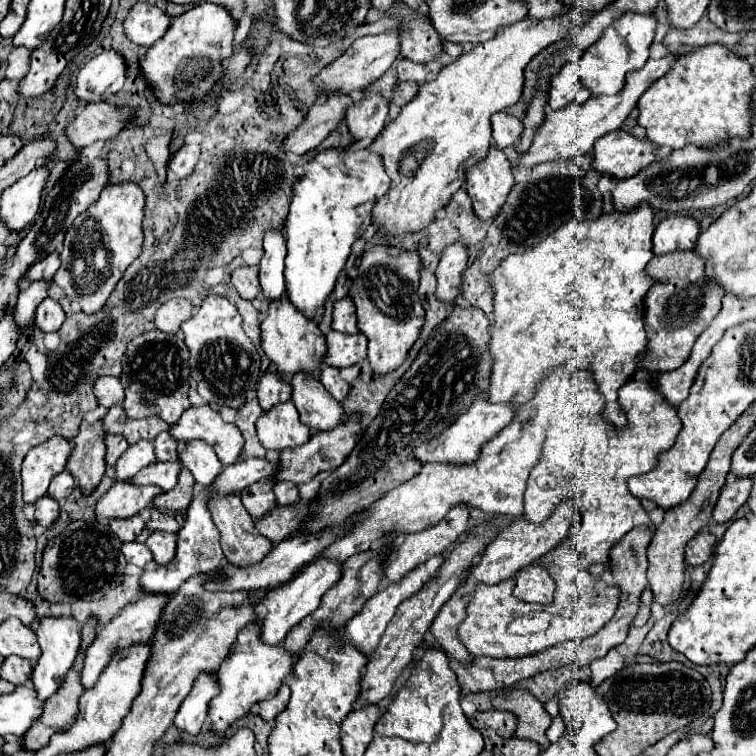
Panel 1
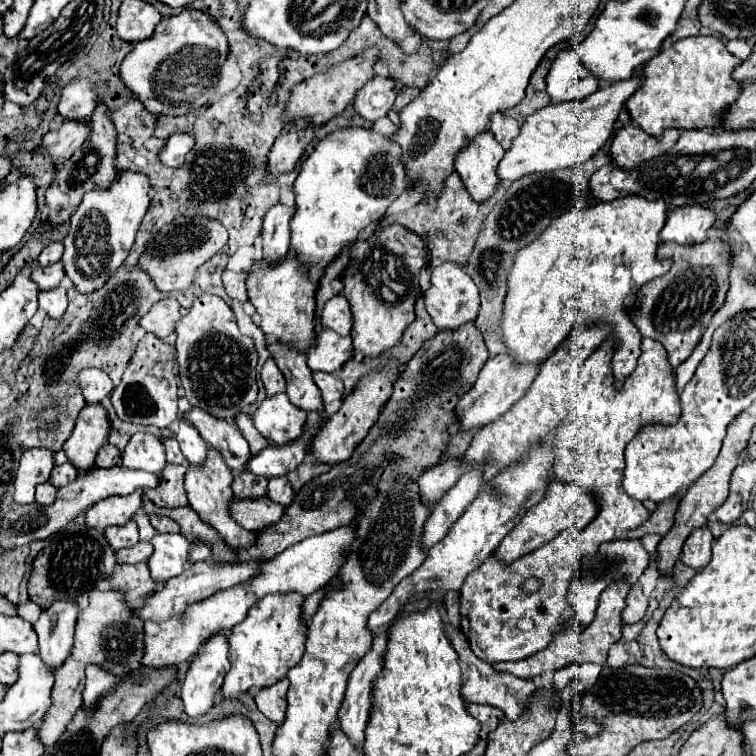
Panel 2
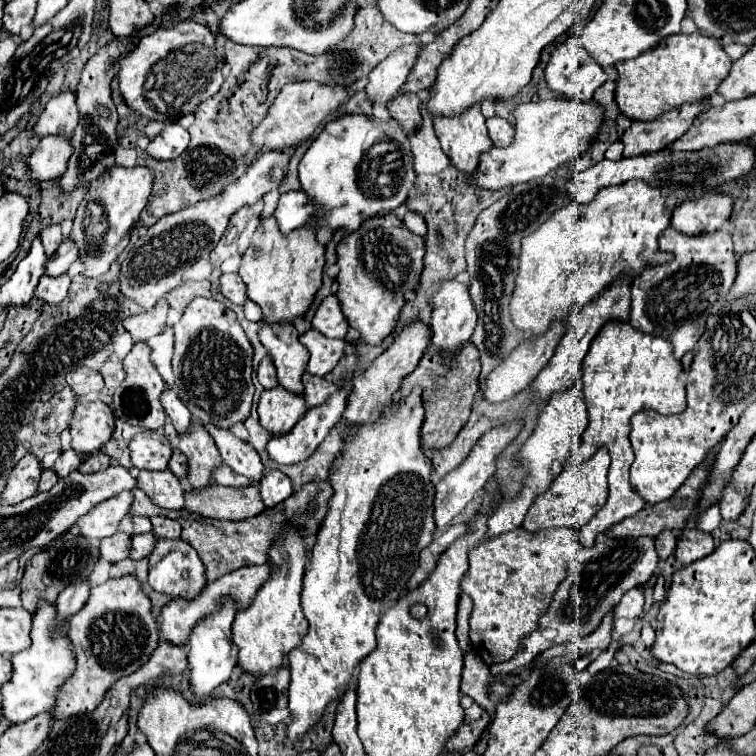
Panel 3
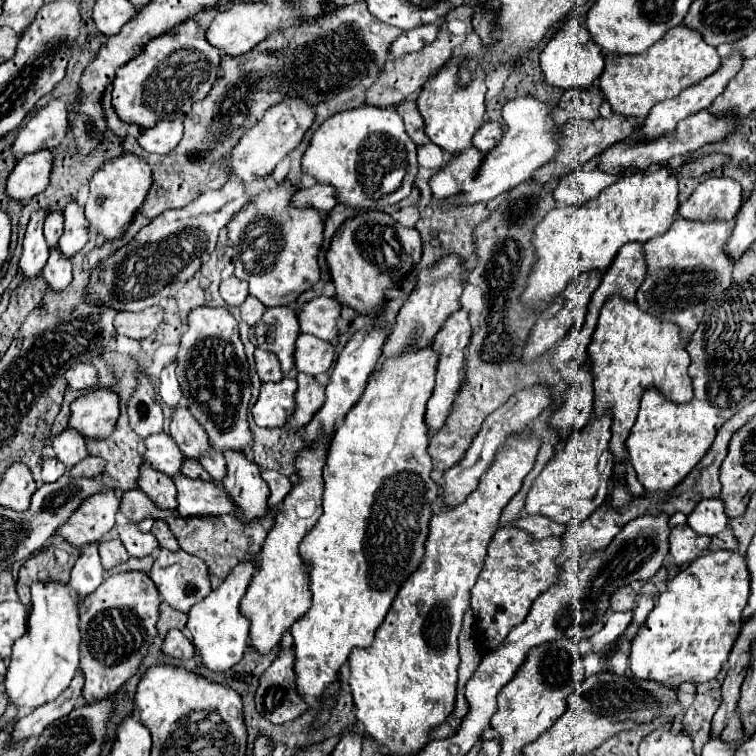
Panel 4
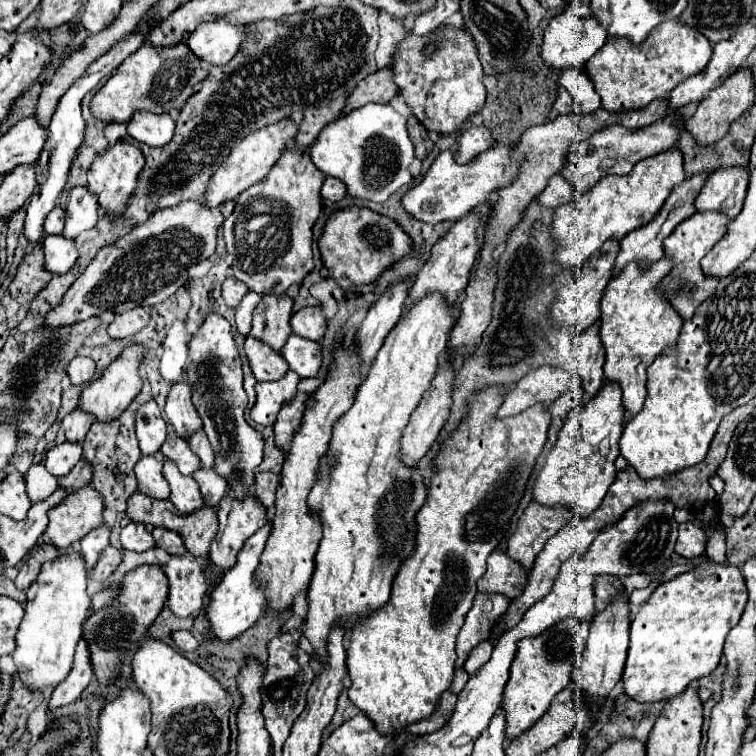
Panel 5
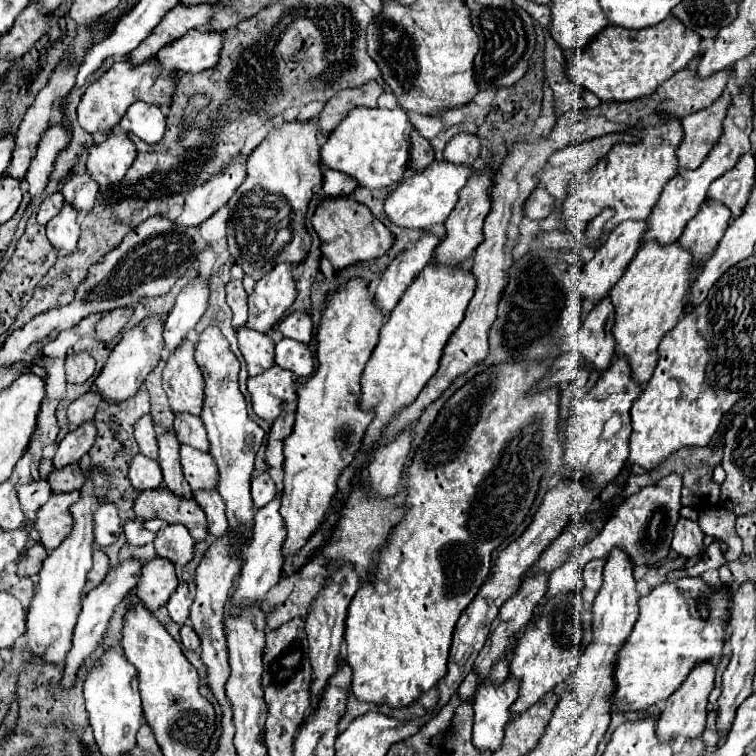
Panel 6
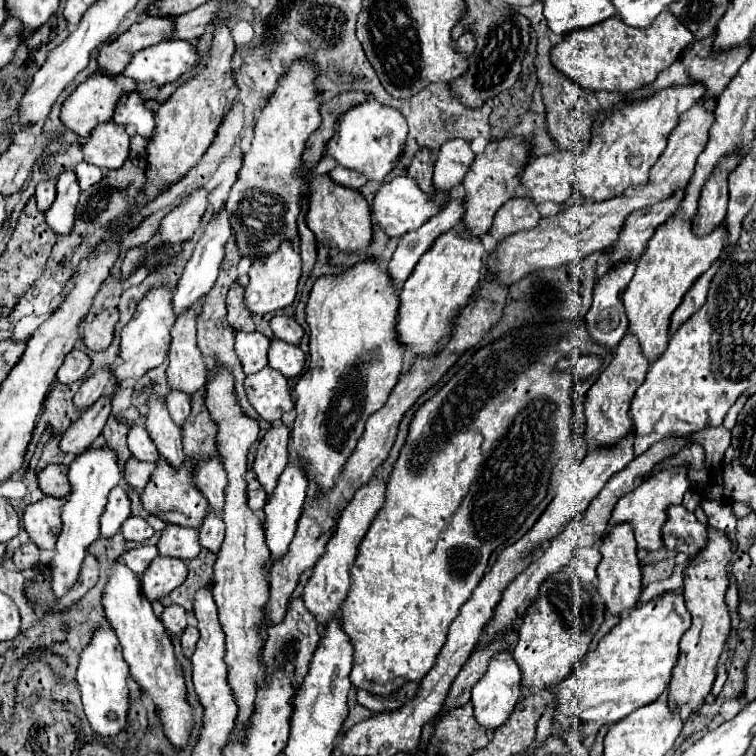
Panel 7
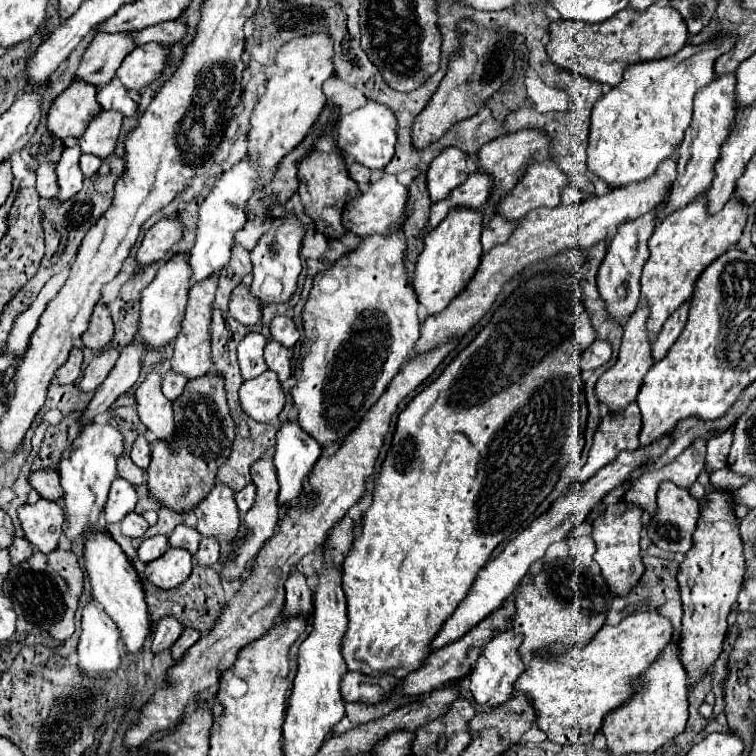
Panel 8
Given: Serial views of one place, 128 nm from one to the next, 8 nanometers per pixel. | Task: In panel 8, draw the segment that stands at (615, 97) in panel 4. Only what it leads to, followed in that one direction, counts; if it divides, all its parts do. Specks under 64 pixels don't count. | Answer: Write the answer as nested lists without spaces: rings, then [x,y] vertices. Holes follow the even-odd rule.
[[[654,4],[648,12],[632,12],[632,8],[626,8],[606,22],[597,24],[561,19],[550,22],[550,40],[546,50],[552,62],[560,68],[574,70],[600,84],[616,86],[630,64],[672,56],[684,48],[686,40],[688,30],[680,12],[668,4]]]

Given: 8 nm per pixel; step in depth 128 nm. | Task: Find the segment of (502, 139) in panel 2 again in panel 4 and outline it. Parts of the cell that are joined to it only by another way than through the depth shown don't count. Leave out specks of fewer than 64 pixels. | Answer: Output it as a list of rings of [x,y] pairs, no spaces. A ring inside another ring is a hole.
[[[488,120],[480,126],[476,136],[472,138],[472,146],[478,148],[480,152],[488,152],[500,142],[500,138],[502,138],[502,126],[498,122]]]

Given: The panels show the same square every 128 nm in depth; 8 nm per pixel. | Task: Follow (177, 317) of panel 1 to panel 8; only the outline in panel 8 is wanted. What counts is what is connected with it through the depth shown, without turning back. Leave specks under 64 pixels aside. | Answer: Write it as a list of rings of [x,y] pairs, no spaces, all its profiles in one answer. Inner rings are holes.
[[[96,304],[90,328],[82,334],[82,344],[92,350],[102,350],[112,340],[112,334],[114,334],[114,324],[110,318],[110,310],[104,304]]]

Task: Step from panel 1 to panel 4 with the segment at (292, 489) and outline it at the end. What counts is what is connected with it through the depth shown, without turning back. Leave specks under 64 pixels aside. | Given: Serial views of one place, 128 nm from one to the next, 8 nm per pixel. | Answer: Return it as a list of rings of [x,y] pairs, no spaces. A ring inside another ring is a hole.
[[[262,470],[260,476],[264,478],[264,482],[266,482],[268,488],[270,488],[268,506],[276,506],[276,504],[280,504],[280,502],[284,500],[284,496],[290,492],[292,482],[290,482],[284,474],[280,474],[280,472],[276,472],[276,470]]]

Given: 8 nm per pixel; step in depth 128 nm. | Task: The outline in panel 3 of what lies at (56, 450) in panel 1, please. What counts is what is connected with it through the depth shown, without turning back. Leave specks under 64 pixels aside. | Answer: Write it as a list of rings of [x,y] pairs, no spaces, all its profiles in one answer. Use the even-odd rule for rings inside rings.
[[[28,454],[24,456],[10,472],[4,492],[2,492],[2,500],[8,504],[20,504],[22,500],[34,496],[38,492],[38,480],[42,474],[42,466],[36,460],[36,456]]]

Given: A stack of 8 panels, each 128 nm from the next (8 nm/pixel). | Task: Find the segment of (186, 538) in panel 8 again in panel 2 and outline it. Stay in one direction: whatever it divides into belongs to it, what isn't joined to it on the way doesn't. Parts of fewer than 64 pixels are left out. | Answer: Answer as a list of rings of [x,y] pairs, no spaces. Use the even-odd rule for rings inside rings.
[[[150,516],[150,522],[152,522],[152,526],[156,528],[156,532],[180,532],[180,528],[178,528],[178,524],[174,522],[174,520],[170,520],[170,518],[166,518],[166,516]]]

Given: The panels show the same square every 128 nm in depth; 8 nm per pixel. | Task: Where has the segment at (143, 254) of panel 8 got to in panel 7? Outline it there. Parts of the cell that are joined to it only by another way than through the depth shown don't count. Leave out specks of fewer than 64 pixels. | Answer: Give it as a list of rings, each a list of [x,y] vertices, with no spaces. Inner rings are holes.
[[[196,190],[190,196],[186,196],[180,206],[176,206],[170,214],[166,214],[160,222],[160,244],[180,244],[192,238],[192,234],[198,230],[202,214],[208,206],[208,192]]]

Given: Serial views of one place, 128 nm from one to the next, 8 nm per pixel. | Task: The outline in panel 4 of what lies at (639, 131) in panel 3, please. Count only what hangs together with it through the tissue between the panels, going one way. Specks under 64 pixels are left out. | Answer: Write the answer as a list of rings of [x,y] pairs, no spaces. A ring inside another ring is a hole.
[[[732,52],[728,58],[722,60],[720,68],[718,68],[712,76],[700,80],[700,84],[694,84],[692,88],[686,88],[684,92],[680,92],[680,96],[656,104],[656,106],[652,108],[652,112],[648,114],[648,118],[644,120],[642,128],[640,128],[642,140],[654,140],[654,138],[658,138],[658,136],[662,136],[662,134],[668,134],[668,132],[672,132],[672,130],[676,128],[676,124],[678,124],[680,120],[684,120],[686,116],[692,116],[692,114],[700,112],[700,110],[708,110],[708,108],[712,106],[714,98],[716,98],[720,92],[724,92],[728,80],[730,80],[732,76],[736,76],[736,72],[738,72],[740,66],[742,66],[742,60],[744,60],[744,56],[742,56],[740,52]]]

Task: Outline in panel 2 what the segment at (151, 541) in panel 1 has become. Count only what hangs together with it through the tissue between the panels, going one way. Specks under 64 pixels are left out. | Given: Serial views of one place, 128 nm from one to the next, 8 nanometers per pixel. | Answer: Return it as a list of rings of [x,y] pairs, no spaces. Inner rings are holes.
[[[156,534],[152,538],[154,552],[148,560],[152,580],[164,584],[188,566],[190,542],[182,534]]]

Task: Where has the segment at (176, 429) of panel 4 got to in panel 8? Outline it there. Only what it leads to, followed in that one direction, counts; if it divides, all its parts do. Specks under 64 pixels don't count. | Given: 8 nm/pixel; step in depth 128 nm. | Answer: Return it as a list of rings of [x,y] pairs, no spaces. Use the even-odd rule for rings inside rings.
[[[218,274],[208,276],[208,280],[200,280],[190,288],[190,300],[186,306],[186,316],[182,320],[182,330],[174,340],[174,356],[172,356],[172,370],[184,374],[188,380],[196,376],[204,376],[212,368],[210,360],[210,320],[212,320],[212,302],[218,288]]]

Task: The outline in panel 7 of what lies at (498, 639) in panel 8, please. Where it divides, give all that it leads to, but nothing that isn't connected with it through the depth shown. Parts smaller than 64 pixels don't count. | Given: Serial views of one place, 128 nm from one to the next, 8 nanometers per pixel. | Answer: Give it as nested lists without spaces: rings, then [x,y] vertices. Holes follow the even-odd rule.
[[[502,650],[496,656],[492,656],[492,662],[488,662],[488,670],[484,672],[484,678],[480,678],[480,682],[474,684],[472,688],[474,716],[486,730],[492,732],[500,724],[504,724],[504,720],[510,716],[510,712],[514,710],[520,698],[520,680],[522,680],[522,672],[518,664],[512,660],[510,650]]]

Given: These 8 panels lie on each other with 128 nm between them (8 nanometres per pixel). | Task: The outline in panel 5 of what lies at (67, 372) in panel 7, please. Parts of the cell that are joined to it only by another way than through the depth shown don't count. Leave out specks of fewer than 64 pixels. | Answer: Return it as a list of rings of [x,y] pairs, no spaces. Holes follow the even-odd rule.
[[[76,356],[70,360],[68,364],[68,376],[70,376],[70,382],[80,386],[80,384],[86,384],[94,378],[94,372],[96,372],[96,366],[94,366],[94,360],[92,358],[86,358],[86,356]]]

